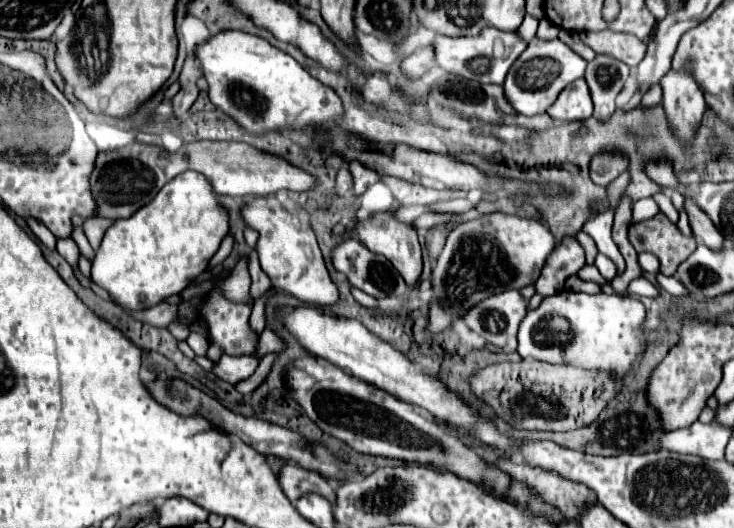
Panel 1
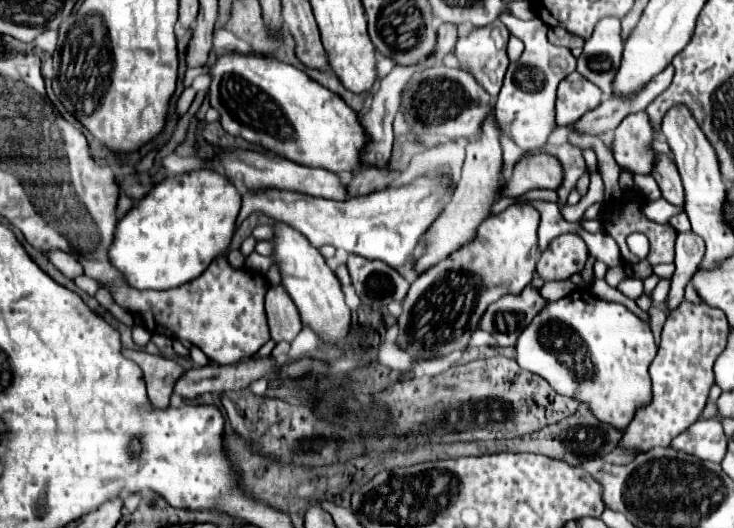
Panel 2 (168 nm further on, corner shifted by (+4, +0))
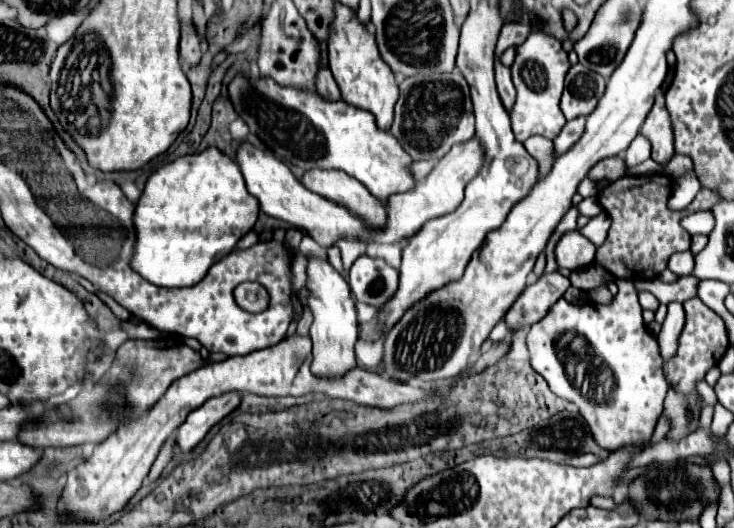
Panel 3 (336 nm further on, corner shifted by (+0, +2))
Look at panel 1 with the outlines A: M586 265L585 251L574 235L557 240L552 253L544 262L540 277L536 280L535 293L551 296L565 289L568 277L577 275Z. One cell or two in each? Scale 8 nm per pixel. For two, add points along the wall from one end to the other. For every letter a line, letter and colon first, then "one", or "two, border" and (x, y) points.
A: one

